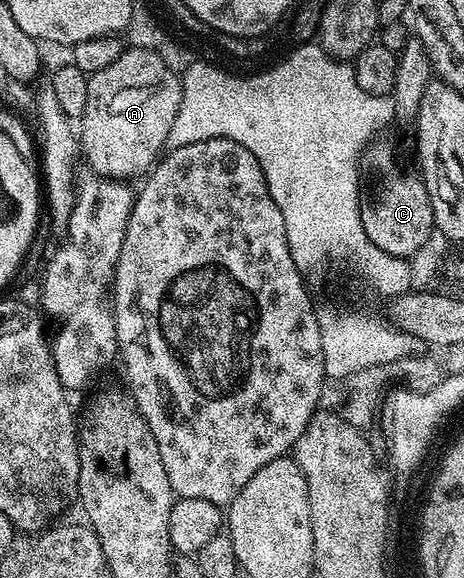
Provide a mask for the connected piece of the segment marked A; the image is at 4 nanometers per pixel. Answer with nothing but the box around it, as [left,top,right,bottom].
[79,47,181,182]

